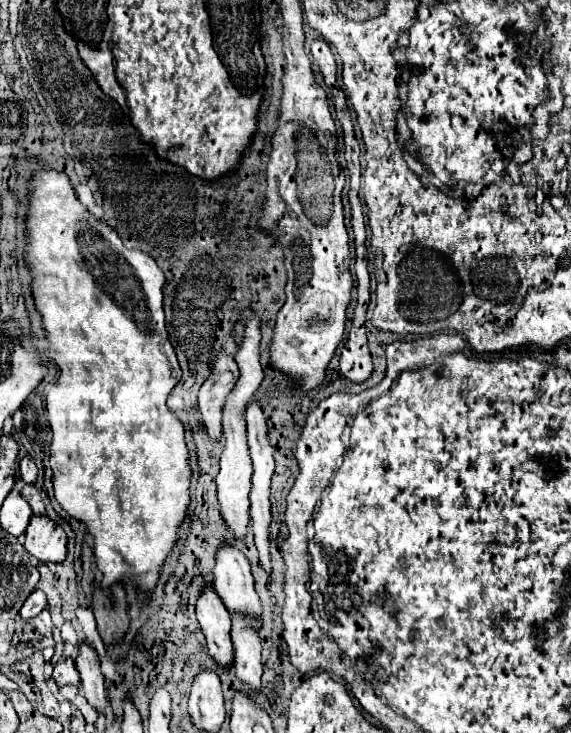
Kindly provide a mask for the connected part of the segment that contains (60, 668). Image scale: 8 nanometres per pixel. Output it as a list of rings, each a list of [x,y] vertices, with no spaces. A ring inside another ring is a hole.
[[[62,658],[60,662],[56,662],[54,680],[56,680],[58,686],[62,686],[62,684],[80,684],[74,658]]]

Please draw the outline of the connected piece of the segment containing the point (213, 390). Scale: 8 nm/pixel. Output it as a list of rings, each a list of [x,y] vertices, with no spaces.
[[[222,348],[216,356],[210,376],[200,386],[200,394],[198,394],[198,408],[202,412],[204,426],[208,428],[208,434],[214,440],[222,438],[224,396],[228,396],[228,392],[234,388],[238,376],[240,376],[240,370],[236,368],[234,354]]]

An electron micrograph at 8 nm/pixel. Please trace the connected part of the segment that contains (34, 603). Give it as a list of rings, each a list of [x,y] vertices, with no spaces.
[[[36,590],[36,592],[32,592],[32,596],[28,596],[28,600],[22,604],[20,616],[22,616],[24,620],[28,620],[28,618],[38,616],[44,608],[46,608],[46,594],[44,594],[42,590]]]

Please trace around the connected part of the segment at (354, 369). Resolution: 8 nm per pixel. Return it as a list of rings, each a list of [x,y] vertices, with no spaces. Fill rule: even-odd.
[[[358,298],[356,308],[360,310],[354,312],[352,330],[340,352],[340,372],[352,382],[364,382],[372,374],[372,360],[368,352],[366,326],[364,326],[366,306],[368,306],[368,298]]]

